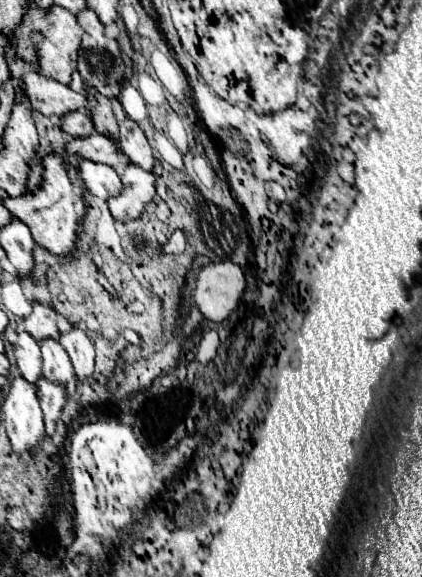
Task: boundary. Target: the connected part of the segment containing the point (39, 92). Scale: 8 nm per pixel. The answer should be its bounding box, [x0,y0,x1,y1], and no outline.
[23,71,89,117]

